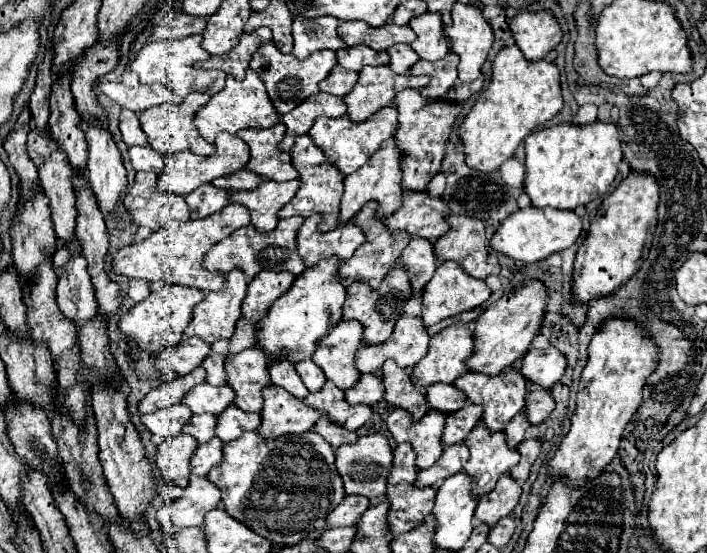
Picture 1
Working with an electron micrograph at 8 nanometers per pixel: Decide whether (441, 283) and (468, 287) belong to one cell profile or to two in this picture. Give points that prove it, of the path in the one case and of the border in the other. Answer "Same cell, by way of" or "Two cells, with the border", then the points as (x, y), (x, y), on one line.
Same cell, by way of (450, 293)

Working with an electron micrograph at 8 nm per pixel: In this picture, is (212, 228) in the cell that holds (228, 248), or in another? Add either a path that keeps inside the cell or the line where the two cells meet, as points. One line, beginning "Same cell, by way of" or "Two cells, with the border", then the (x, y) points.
Two cells, with the border (203, 261), (213, 245), (222, 241), (237, 229), (247, 227)

